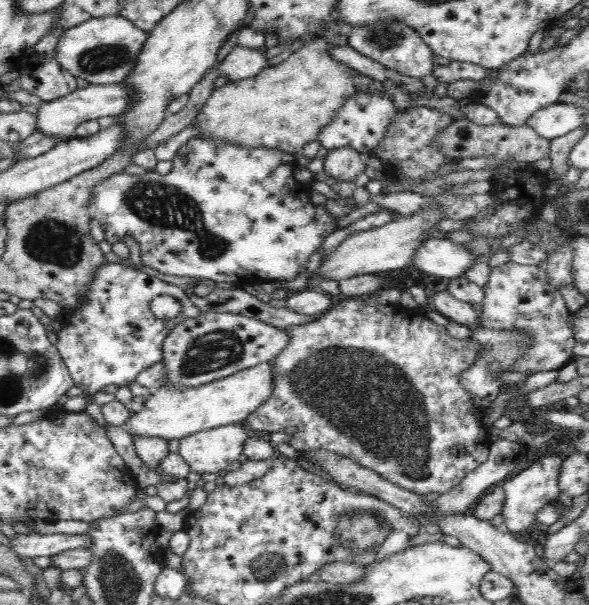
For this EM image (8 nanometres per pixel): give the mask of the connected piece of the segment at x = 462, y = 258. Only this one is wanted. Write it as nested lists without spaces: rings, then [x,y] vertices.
[[[430,236],[424,240],[424,246],[416,250],[411,264],[432,276],[458,278],[471,267],[476,257],[464,246],[456,246],[450,240],[438,240]]]

